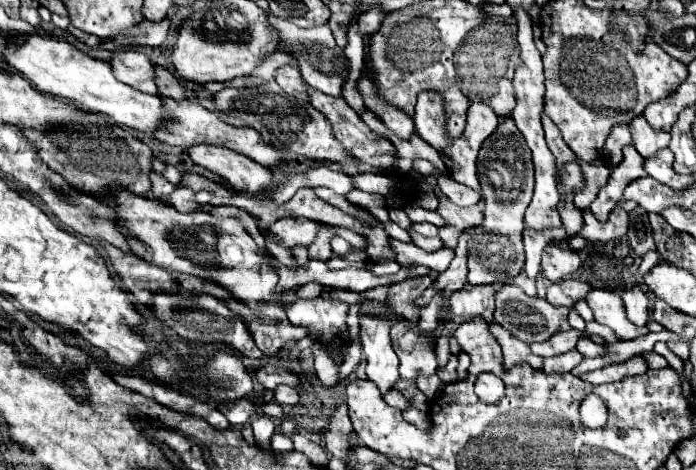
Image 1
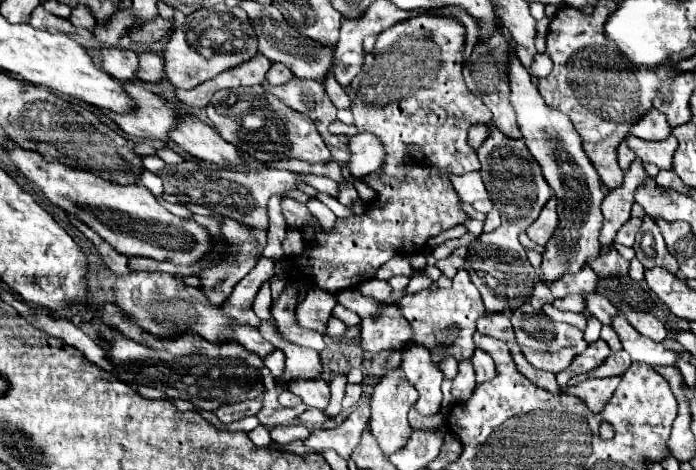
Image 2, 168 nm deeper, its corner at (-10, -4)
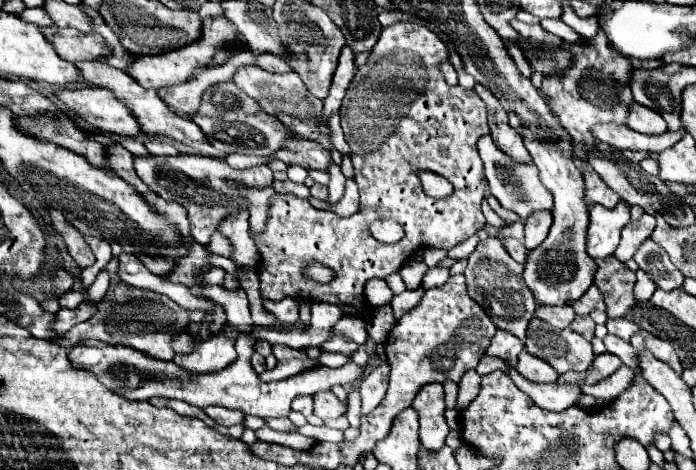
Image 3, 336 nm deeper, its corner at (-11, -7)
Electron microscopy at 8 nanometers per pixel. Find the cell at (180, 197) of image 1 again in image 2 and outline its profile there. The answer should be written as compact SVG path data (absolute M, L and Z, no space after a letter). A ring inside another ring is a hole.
M141 169L141 183L147 187L147 189L151 189L151 193L155 193L155 197L161 197L163 195L163 185L161 185L161 181L159 181L159 177L157 175L153 175L151 171L147 171L147 169Z

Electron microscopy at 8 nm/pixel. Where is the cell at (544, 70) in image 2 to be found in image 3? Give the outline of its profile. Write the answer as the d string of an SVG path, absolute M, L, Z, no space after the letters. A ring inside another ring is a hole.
M506 42L506 46L508 46L508 52L510 52L510 56L518 66L518 70L524 74L524 76L530 78L533 71L531 66L523 54L523 51L520 50L518 46L514 46L514 44L510 44L510 42Z

